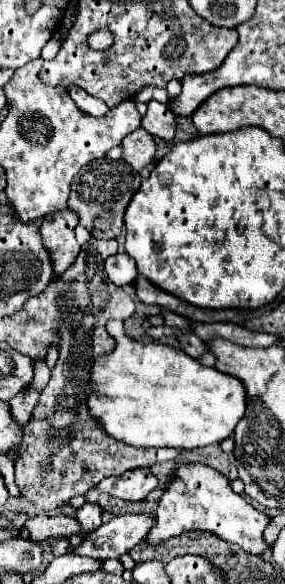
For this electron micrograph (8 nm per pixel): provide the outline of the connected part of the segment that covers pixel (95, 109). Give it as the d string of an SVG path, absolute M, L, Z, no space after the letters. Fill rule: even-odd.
M81 89L81 95L79 95L79 101L75 101L75 103L77 103L77 107L79 107L83 113L93 115L93 117L103 117L103 115L109 111L109 107L107 107L101 99L91 97L91 95L85 93L83 89Z

